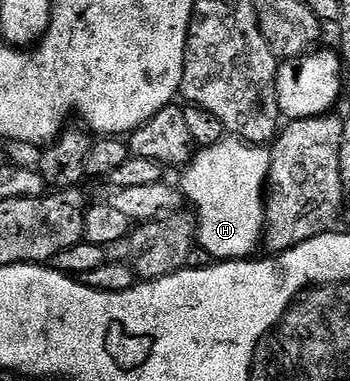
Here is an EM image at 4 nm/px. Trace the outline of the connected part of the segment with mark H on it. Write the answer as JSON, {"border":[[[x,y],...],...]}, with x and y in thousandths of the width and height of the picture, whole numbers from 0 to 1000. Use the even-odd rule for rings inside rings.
{"border":[[[646,362],[600,388],[574,388],[526,433],[511,501],[540,525],[563,580],[560,638],[620,688],[720,675],[757,617],[757,499],[769,470],[774,396],[743,378]]]}

